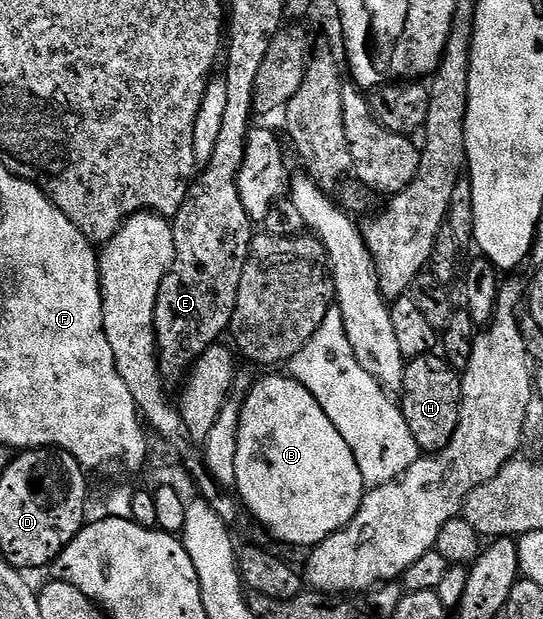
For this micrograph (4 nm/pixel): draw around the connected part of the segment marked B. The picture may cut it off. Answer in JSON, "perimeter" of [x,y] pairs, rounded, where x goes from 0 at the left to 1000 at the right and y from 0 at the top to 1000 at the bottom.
{"perimeter":[[[530,606],[481,609],[444,648],[444,675],[436,691],[433,729],[433,795],[444,801],[459,829],[505,868],[525,880],[575,884],[622,861],[661,826],[676,785],[654,748],[639,709],[617,696],[617,683],[602,677],[602,664],[587,658],[580,638]]]}

